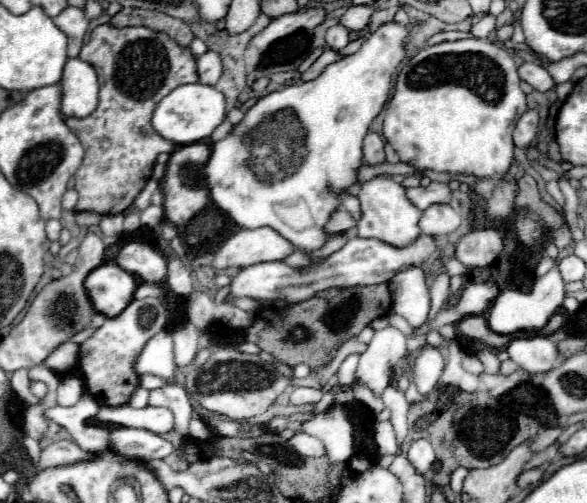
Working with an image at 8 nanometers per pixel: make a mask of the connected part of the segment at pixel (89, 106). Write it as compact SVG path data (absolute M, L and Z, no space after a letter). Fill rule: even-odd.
M80 57L68 59L60 87L62 87L62 113L64 113L64 117L88 117L96 109L96 105L98 105L98 75L90 63L84 63Z

